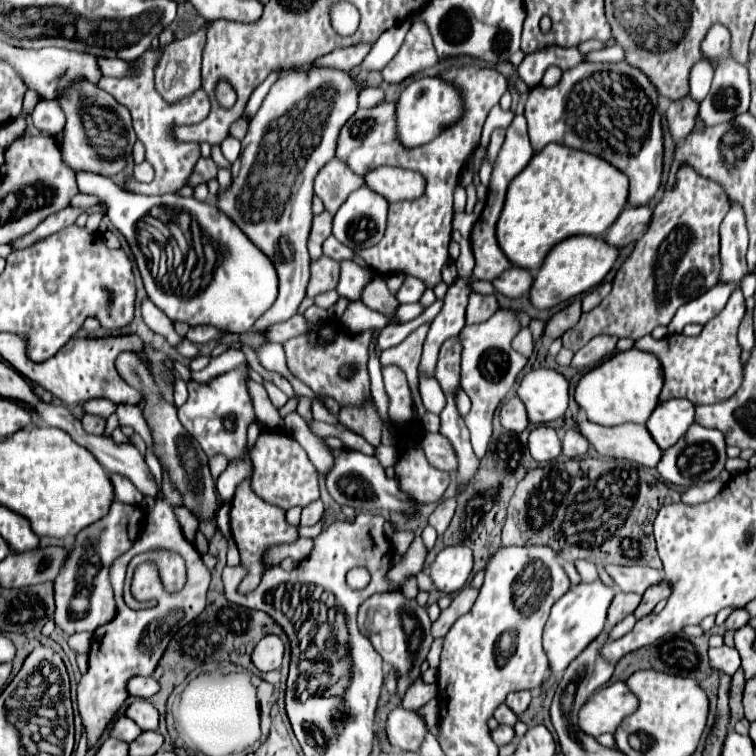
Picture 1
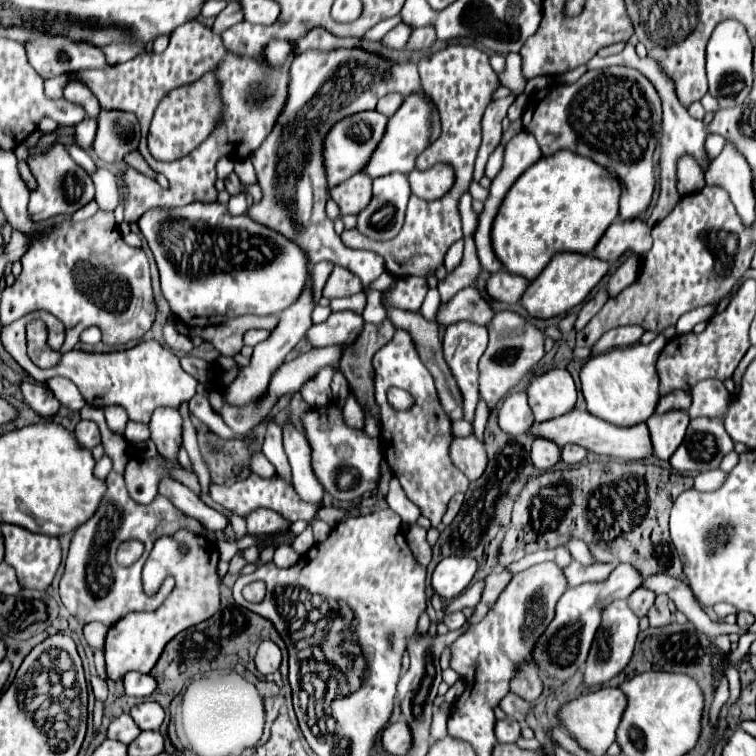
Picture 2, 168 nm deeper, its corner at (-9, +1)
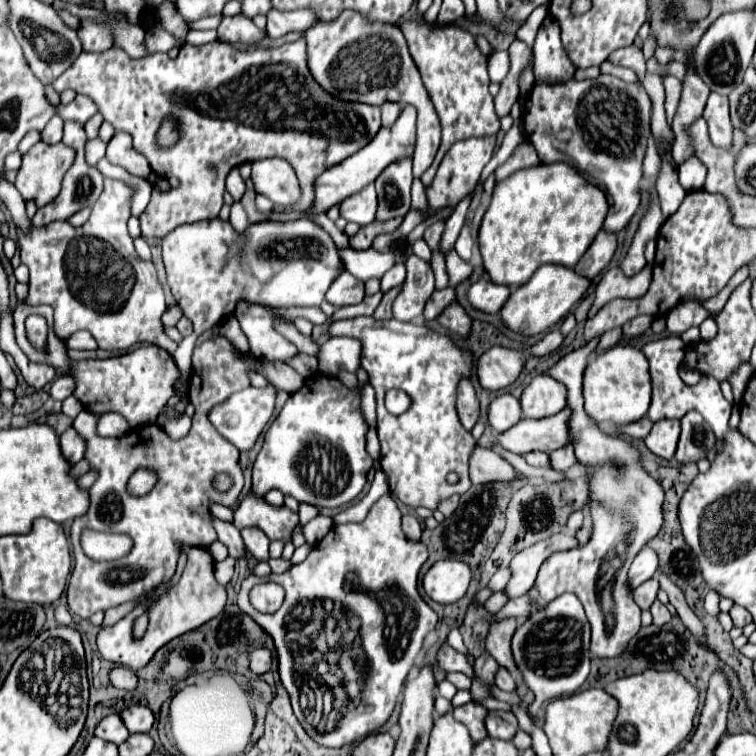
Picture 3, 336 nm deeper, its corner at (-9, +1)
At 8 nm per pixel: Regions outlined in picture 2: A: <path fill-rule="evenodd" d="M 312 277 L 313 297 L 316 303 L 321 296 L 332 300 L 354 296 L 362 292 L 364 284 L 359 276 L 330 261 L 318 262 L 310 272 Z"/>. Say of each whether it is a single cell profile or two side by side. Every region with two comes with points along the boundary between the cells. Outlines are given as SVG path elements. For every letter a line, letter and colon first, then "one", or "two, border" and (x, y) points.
A: two, border (335, 264), (322, 285), (322, 295)

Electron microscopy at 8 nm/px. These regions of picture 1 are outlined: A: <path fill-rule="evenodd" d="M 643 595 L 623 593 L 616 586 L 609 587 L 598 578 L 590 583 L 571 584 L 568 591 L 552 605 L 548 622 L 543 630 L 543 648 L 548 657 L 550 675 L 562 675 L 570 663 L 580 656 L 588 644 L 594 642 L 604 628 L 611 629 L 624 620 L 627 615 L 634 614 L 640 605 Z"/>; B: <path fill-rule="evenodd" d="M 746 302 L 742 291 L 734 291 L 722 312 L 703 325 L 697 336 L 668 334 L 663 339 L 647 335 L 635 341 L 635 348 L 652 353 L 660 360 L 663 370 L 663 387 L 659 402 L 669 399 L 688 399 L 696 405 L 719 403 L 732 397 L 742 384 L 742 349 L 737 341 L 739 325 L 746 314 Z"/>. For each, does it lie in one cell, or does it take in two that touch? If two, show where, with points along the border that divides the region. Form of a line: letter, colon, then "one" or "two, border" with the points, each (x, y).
A: two, border (617, 589), (607, 609), (606, 621), (604, 623), (606, 626)
B: one

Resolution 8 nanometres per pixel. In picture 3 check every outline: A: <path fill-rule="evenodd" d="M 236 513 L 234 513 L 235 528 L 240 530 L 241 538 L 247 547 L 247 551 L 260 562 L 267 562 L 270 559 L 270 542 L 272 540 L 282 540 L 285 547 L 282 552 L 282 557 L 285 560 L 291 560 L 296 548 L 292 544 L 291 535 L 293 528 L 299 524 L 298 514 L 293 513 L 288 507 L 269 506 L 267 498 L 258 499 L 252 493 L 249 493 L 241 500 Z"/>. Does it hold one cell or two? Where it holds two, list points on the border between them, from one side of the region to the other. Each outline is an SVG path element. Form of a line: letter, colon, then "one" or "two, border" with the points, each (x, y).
A: two, border (240, 530), (247, 526), (256, 526), (271, 540)

